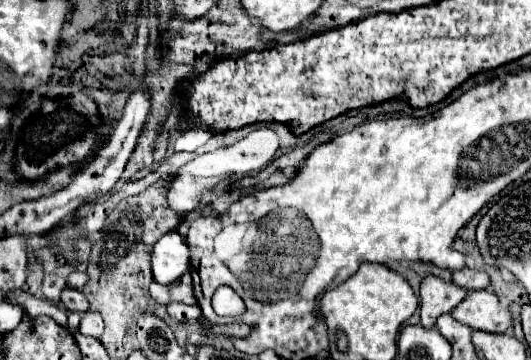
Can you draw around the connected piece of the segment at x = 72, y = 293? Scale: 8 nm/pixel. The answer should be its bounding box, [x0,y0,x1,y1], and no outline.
[61,287,89,311]

